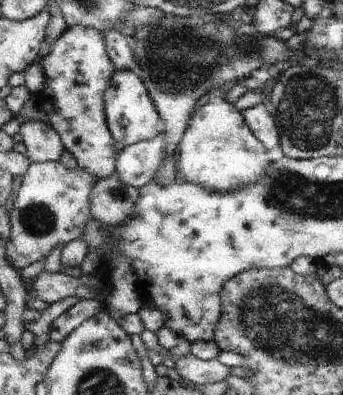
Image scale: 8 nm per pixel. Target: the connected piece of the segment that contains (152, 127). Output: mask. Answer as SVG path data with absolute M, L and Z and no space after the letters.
M131 70L117 71L113 77L112 85L105 94L105 113L116 142L120 142L125 148L155 140L163 133L163 120L143 80Z

